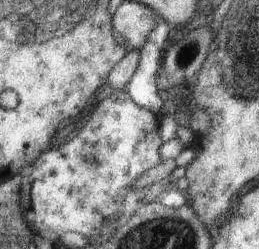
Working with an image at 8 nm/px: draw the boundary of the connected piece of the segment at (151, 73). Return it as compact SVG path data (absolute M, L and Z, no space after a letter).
M158 17L155 31L148 36L147 44L144 44L139 50L138 67L125 89L130 94L132 101L156 113L161 119L165 113L162 113L164 105L156 91L156 75L158 75L158 67L162 59L162 45L170 31L168 24L164 18Z

